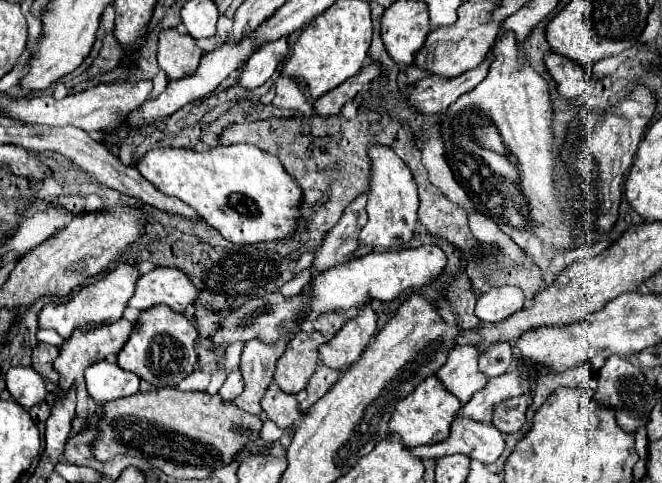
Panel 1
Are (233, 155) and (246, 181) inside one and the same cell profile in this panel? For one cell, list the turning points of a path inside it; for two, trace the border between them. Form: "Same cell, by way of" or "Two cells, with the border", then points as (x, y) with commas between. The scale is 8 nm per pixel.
Same cell, by way of (241, 166)

